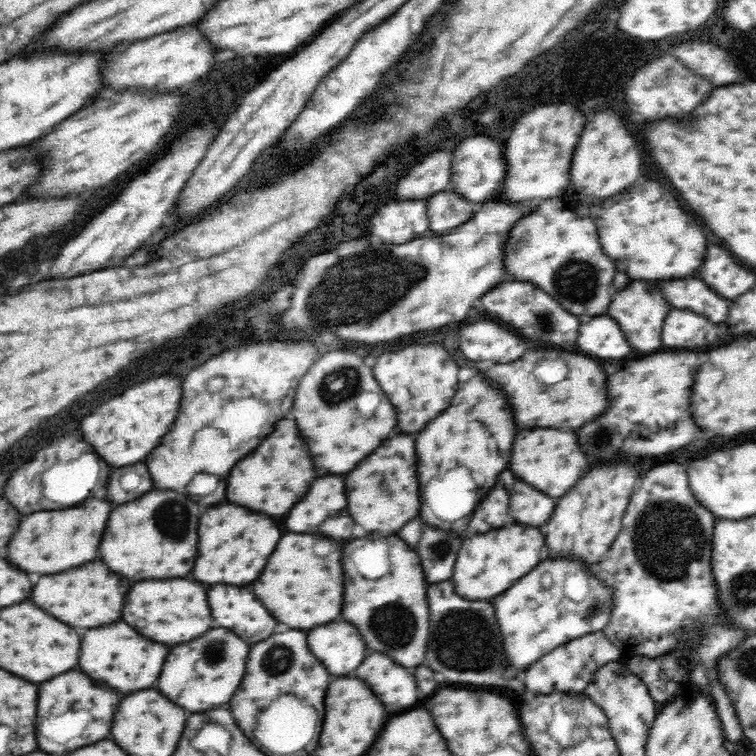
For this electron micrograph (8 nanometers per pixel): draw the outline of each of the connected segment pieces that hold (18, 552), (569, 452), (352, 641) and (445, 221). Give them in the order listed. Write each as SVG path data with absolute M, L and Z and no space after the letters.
M88 498L82 506L62 512L36 512L24 516L10 538L6 560L26 574L60 574L92 562L98 556L98 544L110 514L110 504Z
M538 428L538 430L522 430L516 434L510 456L510 470L524 484L558 499L578 484L580 474L586 468L586 462L586 457L582 456L582 452L578 452L575 434Z
M330 622L308 632L308 648L330 674L344 676L366 658L366 646L360 636L346 622Z
M451 189L437 192L434 196L430 196L427 200L427 217L429 218L429 230L433 234L438 236L444 236L444 234L450 234L454 228L458 228L460 224L469 222L474 216L475 212L478 212L481 203L470 202L464 200L462 197L454 194Z

